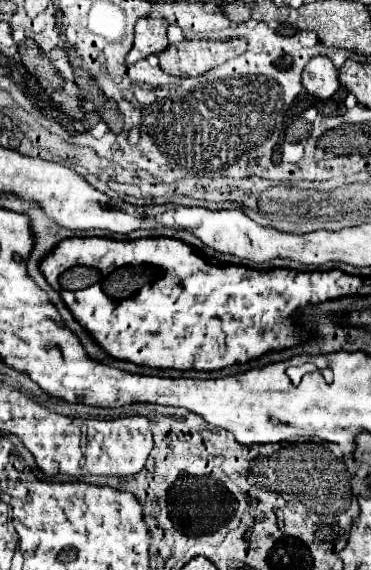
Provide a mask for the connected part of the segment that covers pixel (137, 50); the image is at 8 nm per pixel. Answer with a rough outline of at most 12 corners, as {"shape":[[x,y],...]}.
{"shape":[[140,17],[126,63],[168,47],[168,21]]}

